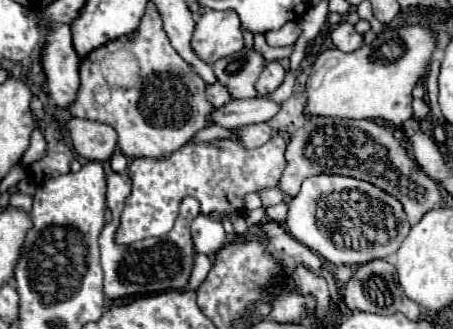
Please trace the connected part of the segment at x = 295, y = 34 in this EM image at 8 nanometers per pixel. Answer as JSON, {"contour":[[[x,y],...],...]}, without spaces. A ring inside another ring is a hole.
{"contour":[[[287,22],[279,30],[267,32],[265,38],[267,38],[269,46],[291,46],[301,36],[301,30],[303,30],[301,22]]]}

